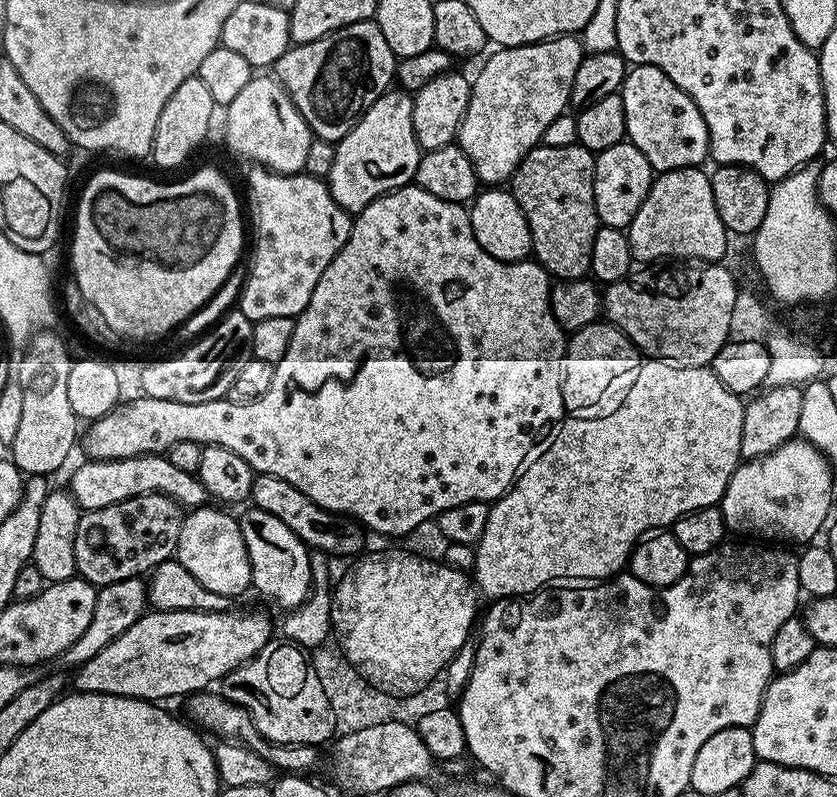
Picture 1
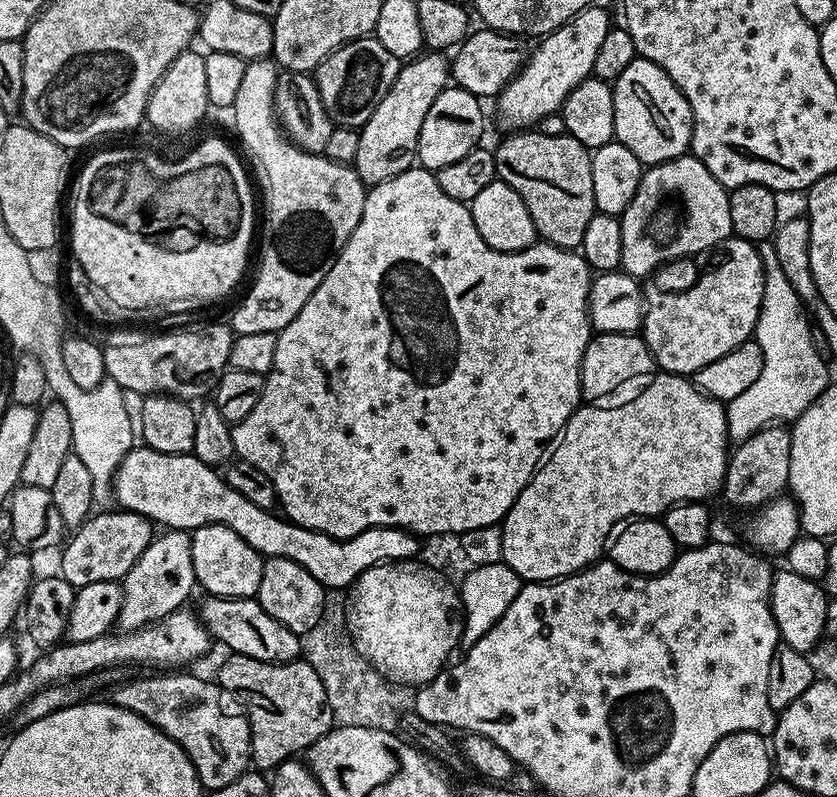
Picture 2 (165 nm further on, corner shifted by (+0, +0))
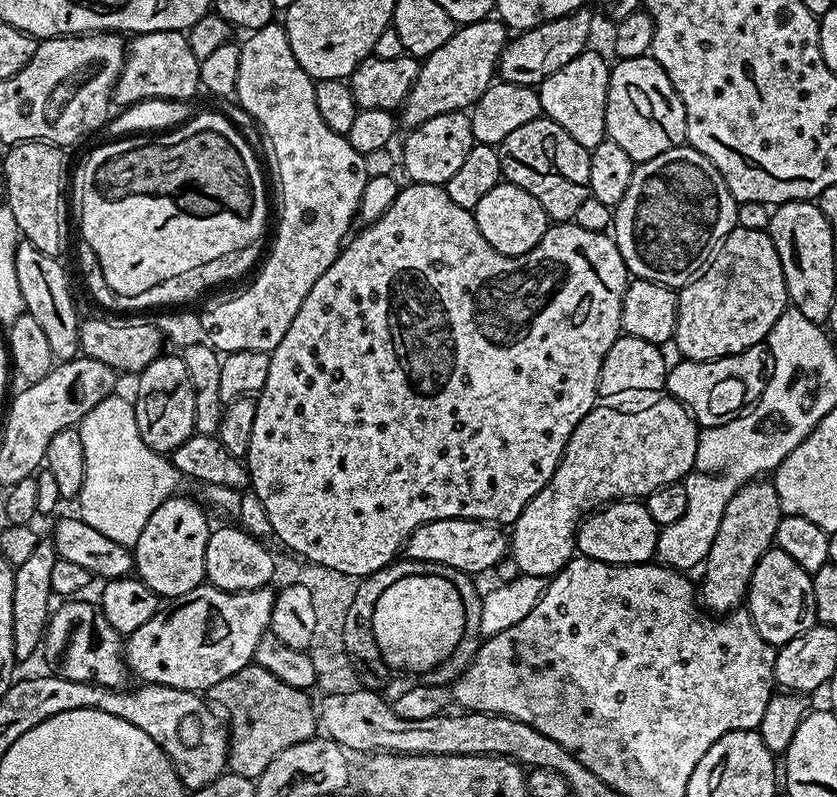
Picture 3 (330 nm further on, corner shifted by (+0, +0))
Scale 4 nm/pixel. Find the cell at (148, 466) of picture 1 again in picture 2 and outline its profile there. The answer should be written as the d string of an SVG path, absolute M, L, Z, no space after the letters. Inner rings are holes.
M134 446L122 458L120 467L116 469L112 477L112 492L121 509L125 512L137 512L152 521L153 525L163 526L168 530L179 530L191 533L197 528L207 524L221 524L234 534L242 538L253 550L267 558L290 558L290 562L298 562L326 590L347 590L352 583L366 570L370 570L379 564L391 564L394 560L410 560L421 555L421 541L417 533L407 532L404 528L367 528L362 534L354 534L345 540L334 538L330 534L322 534L318 530L310 530L292 523L291 520L275 511L254 506L250 498L242 498L234 486L230 486L217 469L206 466L198 457L191 454L179 456L178 454L162 454L158 450L147 446Z

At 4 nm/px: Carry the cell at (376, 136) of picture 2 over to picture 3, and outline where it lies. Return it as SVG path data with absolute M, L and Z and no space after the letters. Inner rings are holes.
M496 18L457 27L446 46L438 46L434 54L423 57L418 78L408 92L408 97L404 99L403 107L399 109L399 123L411 130L443 112L471 109L476 100L494 83L500 56L509 39L509 29Z

